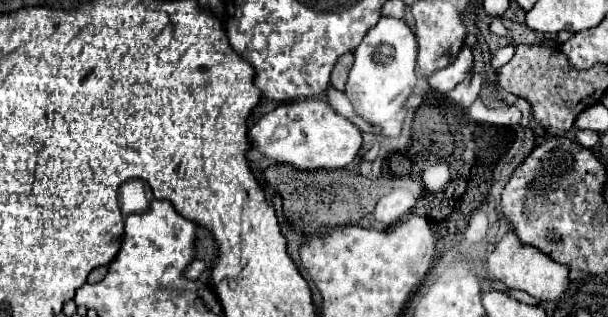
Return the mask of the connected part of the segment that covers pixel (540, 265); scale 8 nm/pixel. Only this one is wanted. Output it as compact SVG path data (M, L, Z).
M507 231L503 239L495 245L495 249L487 259L487 269L495 279L503 281L509 289L527 291L529 295L535 295L543 301L555 301L559 295L563 295L563 291L569 285L569 267L551 261L545 253L521 243L515 231Z

